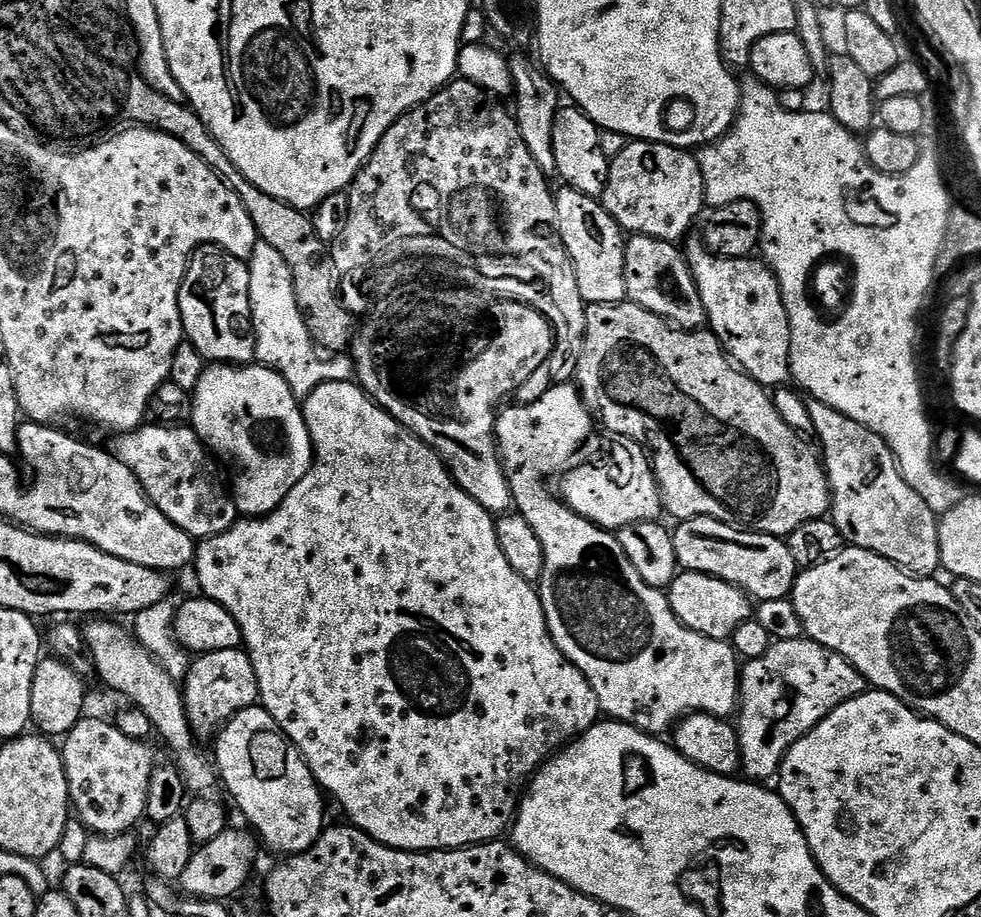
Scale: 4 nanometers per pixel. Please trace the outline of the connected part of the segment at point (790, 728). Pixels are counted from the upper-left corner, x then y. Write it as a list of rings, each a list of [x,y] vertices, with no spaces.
[[[801,638],[799,640],[777,640],[773,643],[770,650],[766,650],[766,654],[762,654],[762,658],[757,660],[749,660],[743,665],[740,674],[740,698],[738,701],[738,717],[740,721],[735,721],[734,727],[736,736],[740,740],[740,762],[742,772],[749,781],[752,782],[768,782],[768,780],[777,775],[780,771],[780,764],[784,761],[784,755],[789,748],[794,746],[794,742],[798,742],[808,733],[814,726],[818,726],[818,722],[822,722],[831,714],[839,704],[845,704],[847,700],[852,700],[855,696],[861,696],[866,690],[866,681],[862,673],[853,666],[849,660],[844,660],[837,652],[829,652],[821,644],[815,644],[810,639]]]

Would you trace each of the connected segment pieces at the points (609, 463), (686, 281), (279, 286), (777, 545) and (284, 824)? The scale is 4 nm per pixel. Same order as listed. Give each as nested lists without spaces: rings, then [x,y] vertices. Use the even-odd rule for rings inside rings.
[[[616,442],[613,448],[602,449],[593,460],[569,467],[558,480],[558,496],[564,505],[592,524],[609,530],[643,520],[659,521],[662,516],[660,486],[652,473],[652,465],[647,459],[639,460],[627,447],[631,448],[627,443]]]
[[[649,236],[627,237],[624,245],[624,281],[627,299],[633,304],[650,310],[667,320],[673,328],[700,330],[705,327],[706,317],[698,286],[688,268],[685,253],[680,252],[671,240],[659,240]]]
[[[257,242],[254,254],[246,263],[250,270],[250,302],[252,328],[256,331],[256,360],[263,367],[274,369],[297,398],[308,396],[327,380],[341,379],[342,372],[334,365],[320,360],[321,353],[300,312],[298,298],[294,294],[294,278],[290,274],[290,266],[286,266],[286,258],[282,258],[282,254],[274,250],[274,246]]]
[[[709,516],[682,520],[672,532],[677,565],[685,572],[701,572],[730,582],[747,592],[753,601],[782,600],[796,584],[798,569],[794,554],[781,537],[767,536],[723,524]]]
[[[262,706],[245,708],[220,729],[215,740],[214,767],[218,773],[219,783],[222,788],[224,784],[225,790],[232,795],[233,802],[240,807],[241,814],[248,819],[247,827],[255,833],[259,843],[263,847],[265,844],[272,852],[281,852],[279,855],[284,858],[310,850],[310,846],[314,846],[314,842],[326,827],[325,797],[310,766],[304,761],[303,754],[292,745],[291,740],[278,726],[278,722],[274,722],[274,718]]]

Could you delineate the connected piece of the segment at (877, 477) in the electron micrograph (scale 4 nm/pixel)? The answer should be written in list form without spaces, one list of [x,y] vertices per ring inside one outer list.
[[[809,399],[807,406],[810,418],[813,420],[812,431],[815,438],[820,439],[818,452],[822,457],[824,472],[828,475],[828,489],[832,491],[830,519],[838,526],[845,541],[851,547],[870,550],[894,562],[897,568],[903,568],[913,576],[935,577],[941,571],[938,546],[940,526],[937,513],[932,512],[930,506],[926,506],[926,502],[922,502],[920,495],[902,478],[900,467],[896,465],[896,458],[883,438],[866,426],[846,418],[841,412],[834,411],[821,400]]]

